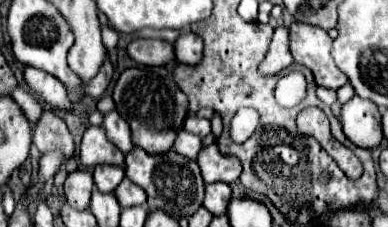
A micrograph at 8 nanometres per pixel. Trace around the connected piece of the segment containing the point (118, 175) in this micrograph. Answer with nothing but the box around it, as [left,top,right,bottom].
[92,164,124,192]

